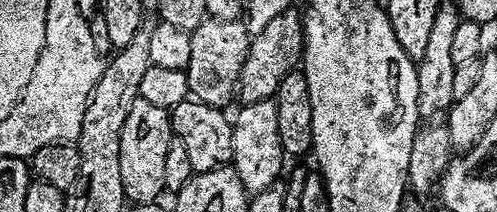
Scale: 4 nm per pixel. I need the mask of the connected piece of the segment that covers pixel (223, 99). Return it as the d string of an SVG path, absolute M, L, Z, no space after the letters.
M205 19L200 26L191 30L190 63L187 67L188 91L195 100L228 107L238 93L242 63L246 63L250 34L243 20L214 21Z

